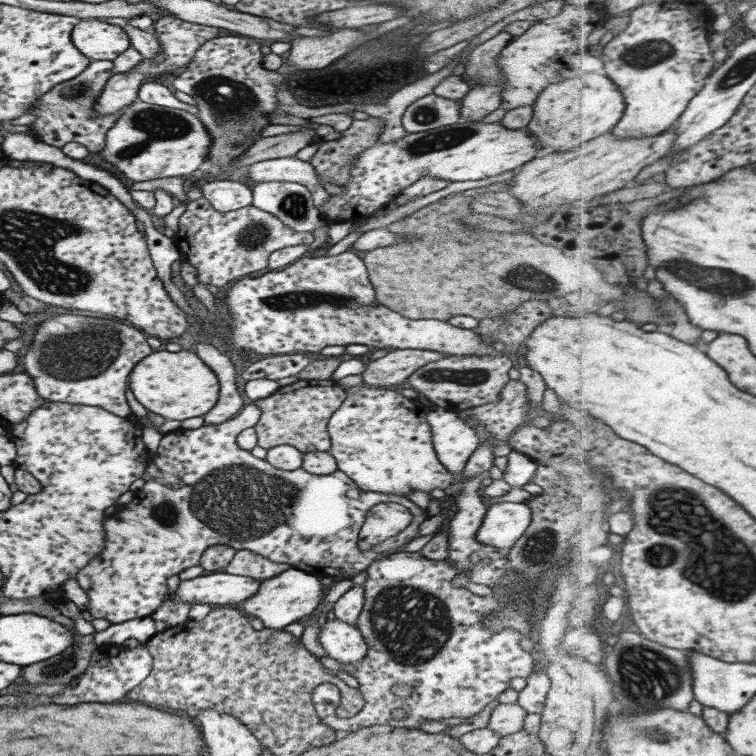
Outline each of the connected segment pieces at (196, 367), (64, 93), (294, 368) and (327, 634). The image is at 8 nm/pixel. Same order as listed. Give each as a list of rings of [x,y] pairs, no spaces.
[[[182,349],[179,352],[162,352],[154,351],[154,354],[142,358],[134,368],[130,376],[128,376],[129,386],[136,397],[136,400],[142,404],[144,408],[148,408],[150,412],[156,412],[163,416],[165,420],[186,420],[194,418],[194,416],[202,416],[206,414],[212,406],[214,406],[219,398],[220,381],[216,373],[210,370],[210,366],[206,366],[196,353]]]
[[[111,60],[91,61],[88,68],[82,74],[78,74],[76,78],[56,84],[50,92],[38,96],[38,100],[34,100],[34,104],[27,111],[37,116],[35,121],[29,125],[34,131],[34,138],[58,148],[76,141],[86,146],[90,152],[102,152],[106,142],[106,133],[116,123],[120,112],[98,116],[94,110],[94,101],[98,99],[104,85],[109,82],[113,70],[114,64]]]
[[[304,353],[267,355],[242,370],[240,378],[244,382],[258,380],[258,378],[277,381],[281,378],[297,375],[304,367],[310,364],[310,361],[312,361],[312,358]]]
[[[338,618],[322,624],[318,641],[326,655],[342,664],[358,664],[368,652],[368,644],[358,628]]]

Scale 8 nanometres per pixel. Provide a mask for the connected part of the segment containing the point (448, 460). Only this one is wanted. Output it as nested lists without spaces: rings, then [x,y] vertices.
[[[442,407],[431,408],[426,420],[438,459],[449,472],[460,476],[470,456],[480,447],[480,436],[458,413]]]

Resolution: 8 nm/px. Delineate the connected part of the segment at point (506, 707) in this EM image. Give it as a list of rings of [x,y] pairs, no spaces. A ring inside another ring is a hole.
[[[495,703],[491,710],[487,727],[500,737],[509,736],[523,729],[527,713],[517,703]]]

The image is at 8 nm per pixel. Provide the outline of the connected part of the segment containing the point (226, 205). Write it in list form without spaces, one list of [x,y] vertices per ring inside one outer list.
[[[227,179],[205,182],[201,186],[204,198],[217,212],[231,212],[253,204],[250,186]]]

